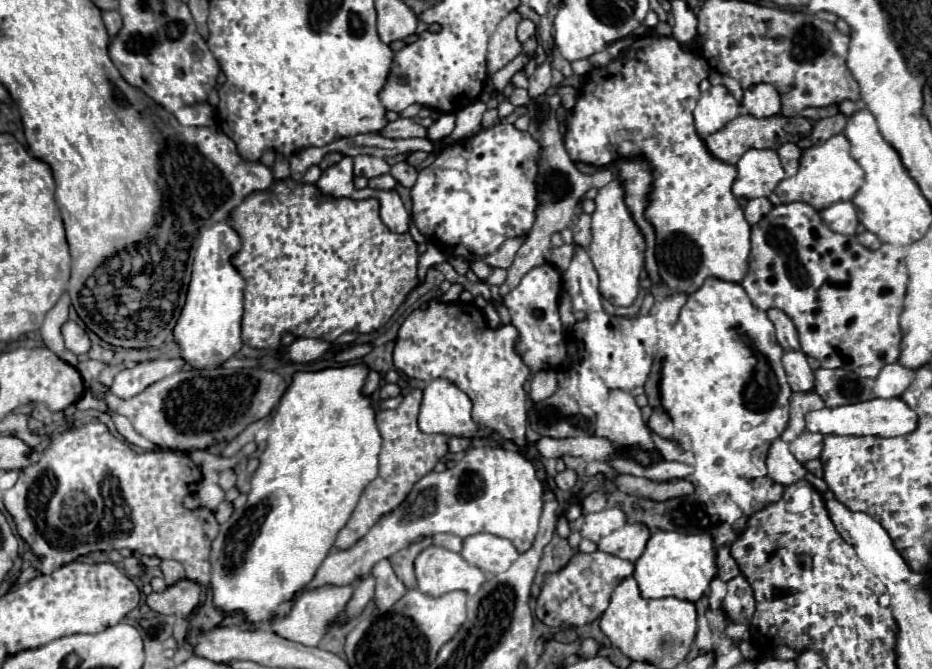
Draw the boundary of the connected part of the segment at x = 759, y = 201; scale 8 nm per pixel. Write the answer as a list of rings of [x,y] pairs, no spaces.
[[[753,198],[745,206],[745,218],[749,224],[757,224],[765,214],[769,214],[771,208],[773,204],[767,198]]]

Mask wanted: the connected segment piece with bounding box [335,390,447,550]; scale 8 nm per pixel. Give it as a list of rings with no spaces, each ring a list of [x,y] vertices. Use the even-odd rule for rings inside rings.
[[[411,390],[403,396],[403,402],[395,410],[381,410],[377,412],[377,426],[383,438],[383,448],[379,454],[379,476],[365,488],[365,492],[359,498],[359,504],[355,506],[347,526],[337,534],[335,548],[345,550],[353,546],[359,538],[363,538],[369,528],[387,512],[395,510],[413,484],[429,474],[437,460],[447,454],[447,438],[441,434],[423,434],[417,428],[417,414],[419,414],[419,402],[422,401],[422,390]]]

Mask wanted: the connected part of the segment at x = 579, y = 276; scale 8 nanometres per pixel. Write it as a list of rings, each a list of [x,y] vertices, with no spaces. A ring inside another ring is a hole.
[[[575,246],[575,256],[569,268],[563,272],[563,286],[571,294],[575,312],[601,310],[603,298],[599,294],[599,278],[587,250],[581,246]]]

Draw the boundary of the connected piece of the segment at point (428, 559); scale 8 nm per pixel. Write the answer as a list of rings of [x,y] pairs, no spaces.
[[[429,546],[415,558],[415,576],[419,590],[435,598],[453,590],[475,594],[485,582],[485,574],[477,566],[441,546]]]

